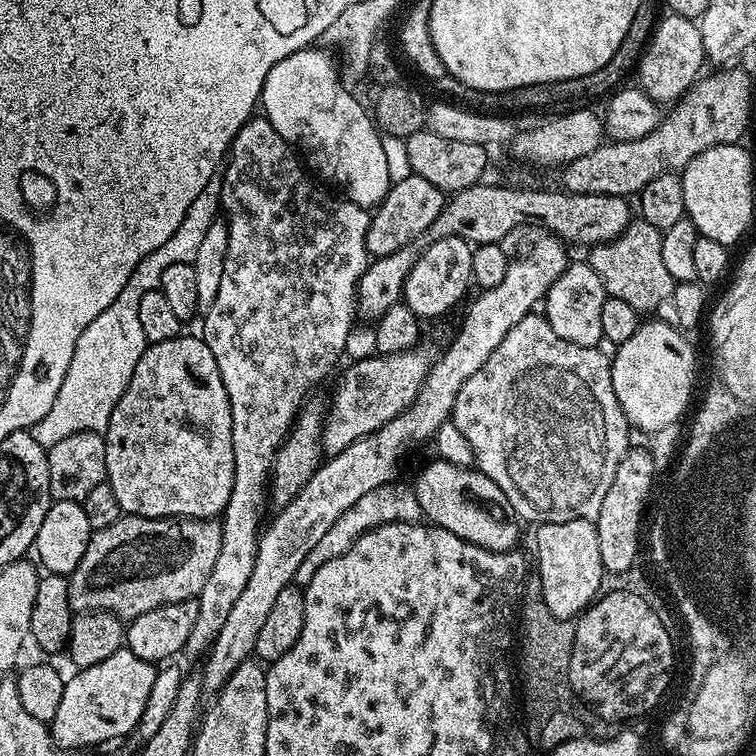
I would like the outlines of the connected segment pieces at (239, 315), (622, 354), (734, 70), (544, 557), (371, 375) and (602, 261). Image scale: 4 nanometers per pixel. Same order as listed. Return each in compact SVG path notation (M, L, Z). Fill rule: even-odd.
M253 118L247 120L242 126L242 130L238 130L232 147L228 150L226 167L222 172L220 206L228 221L230 246L226 250L226 266L222 270L222 282L218 285L218 298L214 298L214 306L210 306L203 313L204 332L202 331L202 339L206 342L206 346L210 346L210 354L214 354L214 358L218 362L222 382L226 386L230 398L232 441L234 442L234 486L230 490L230 502L226 502L222 513L222 525L220 527L222 530L222 550L218 550L218 562L214 562L214 570L210 570L210 578L206 578L206 586L198 597L200 610L198 612L198 622L194 622L194 630L190 630L187 646L189 653L201 652L201 654L204 654L209 651L212 643L216 640L216 635L222 630L230 610L234 610L234 602L238 602L238 594L242 594L242 590L246 590L246 584L250 582L250 574L254 570L256 552L260 548L262 525L265 523L264 507L269 507L270 504L270 477L276 451L280 448L280 443L288 437L288 432L292 429L294 421L296 421L296 415L300 412L300 408L304 405L310 393L315 389L312 387L323 382L324 375L335 366L336 359L343 354L344 347L348 344L348 335L352 332L352 319L357 319L358 316L356 311L356 288L359 287L362 274L368 269L370 263L368 247L366 246L368 221L370 219L369 209L359 208L352 200L341 198L339 195L336 195L336 197L331 196L328 192L323 192L319 188L321 185L313 179L310 172L310 177L308 177L307 171L309 172L309 169L306 167L305 161L298 155L297 149L285 142L282 134L278 134L278 130L274 130L274 126L270 121L263 118Z
M660 320L641 323L640 328L634 332L633 337L626 338L615 349L612 361L612 381L614 394L626 414L629 425L633 429L641 428L644 432L660 432L668 428L688 408L688 399L692 396L692 383L698 380L696 370L696 352L692 344L684 336L675 323L663 324Z
M728 66L723 70L716 70L713 76L701 75L700 79L689 88L688 93L668 110L660 124L646 134L646 138L637 140L612 140L598 146L598 150L590 150L590 154L582 154L574 162L563 165L559 169L559 187L566 192L582 194L598 194L599 196L635 197L654 178L661 174L674 172L683 173L684 168L698 154L710 150L714 146L723 144L740 144L743 141L744 131L748 128L748 115L752 112L752 80L739 66Z
M571 520L570 522L550 522L549 524L541 524L535 529L536 532L536 564L534 560L534 568L536 568L540 573L538 573L538 579L540 582L540 593L544 596L544 601L546 606L550 610L550 614L554 614L556 620L571 620L573 616L580 615L593 600L596 599L598 593L601 591L603 582L606 579L606 573L604 567L602 566L602 554L598 550L598 530L596 529L595 523L590 520Z
M425 346L407 348L401 352L375 354L356 360L340 376L336 393L331 393L328 416L324 419L322 442L328 456L337 456L358 438L376 432L390 418L398 418L418 398L418 390L432 370L434 352Z
M636 218L626 231L605 244L595 245L586 256L586 262L602 278L605 293L614 298L622 298L629 306L641 314L652 312L669 303L677 281L666 271L662 259L663 231L658 226L650 226L650 222Z

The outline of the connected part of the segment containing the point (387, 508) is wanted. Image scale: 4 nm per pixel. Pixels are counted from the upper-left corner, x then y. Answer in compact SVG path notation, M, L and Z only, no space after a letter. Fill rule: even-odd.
M391 482L385 484L383 488L370 490L370 494L362 494L362 498L358 498L358 502L354 502L354 506L350 506L350 510L346 510L346 514L342 514L342 518L338 518L338 522L334 522L334 526L330 526L330 530L326 530L322 542L318 542L318 546L314 546L314 550L310 550L306 562L302 562L302 566L298 566L295 583L300 586L308 585L310 578L314 578L314 574L318 574L318 566L326 566L326 562L330 562L330 558L338 558L342 554L346 554L346 550L350 550L353 542L371 528L376 528L380 524L419 521L422 513L415 491L411 487L404 489L402 485L396 484L396 482Z

